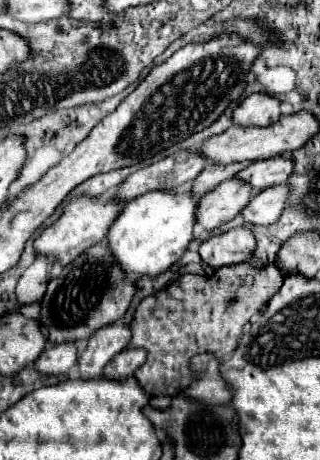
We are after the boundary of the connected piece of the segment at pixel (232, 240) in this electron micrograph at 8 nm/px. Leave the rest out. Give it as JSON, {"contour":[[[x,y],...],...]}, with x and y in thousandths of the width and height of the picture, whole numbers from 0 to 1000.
{"contour":[[[731,496],[688,513],[663,513],[625,535],[625,557],[669,587],[694,578],[756,574],[788,561],[800,543],[794,509],[775,496]]]}

